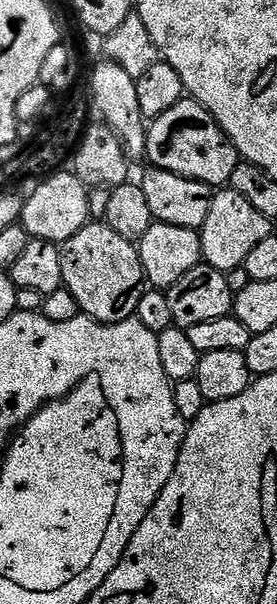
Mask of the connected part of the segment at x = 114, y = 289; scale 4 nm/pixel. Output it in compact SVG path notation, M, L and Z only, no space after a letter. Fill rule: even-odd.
M88 222L84 228L77 230L77 234L73 234L73 238L61 245L59 253L63 287L69 290L69 294L73 294L73 298L77 298L77 306L82 315L102 324L116 324L135 316L137 302L141 302L145 291L145 277L139 249L132 241L117 234L117 230L113 230L105 222Z

